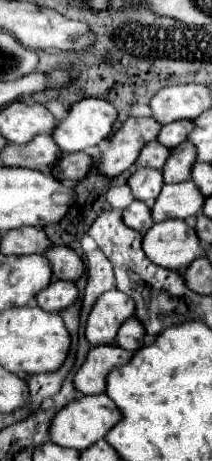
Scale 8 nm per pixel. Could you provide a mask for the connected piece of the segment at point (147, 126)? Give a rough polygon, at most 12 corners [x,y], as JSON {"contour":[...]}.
{"contour":[[129,117],[97,169],[111,179],[135,165],[155,141],[155,117]]}

